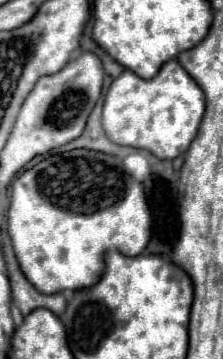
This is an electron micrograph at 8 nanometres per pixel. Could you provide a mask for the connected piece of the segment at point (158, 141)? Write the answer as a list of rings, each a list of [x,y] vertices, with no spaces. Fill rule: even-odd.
[[[172,59],[172,61],[164,63],[164,67],[160,69],[160,73],[154,79],[142,79],[128,69],[122,71],[122,75],[112,81],[108,95],[104,99],[102,125],[104,125],[106,135],[118,145],[146,149],[152,155],[156,155],[158,159],[176,159],[178,155],[186,153],[192,139],[196,137],[198,127],[202,123],[202,115],[204,115],[202,89],[198,87],[198,83],[194,83],[194,79],[190,79],[190,75],[186,75],[186,71],[182,71],[182,65],[176,59]]]

